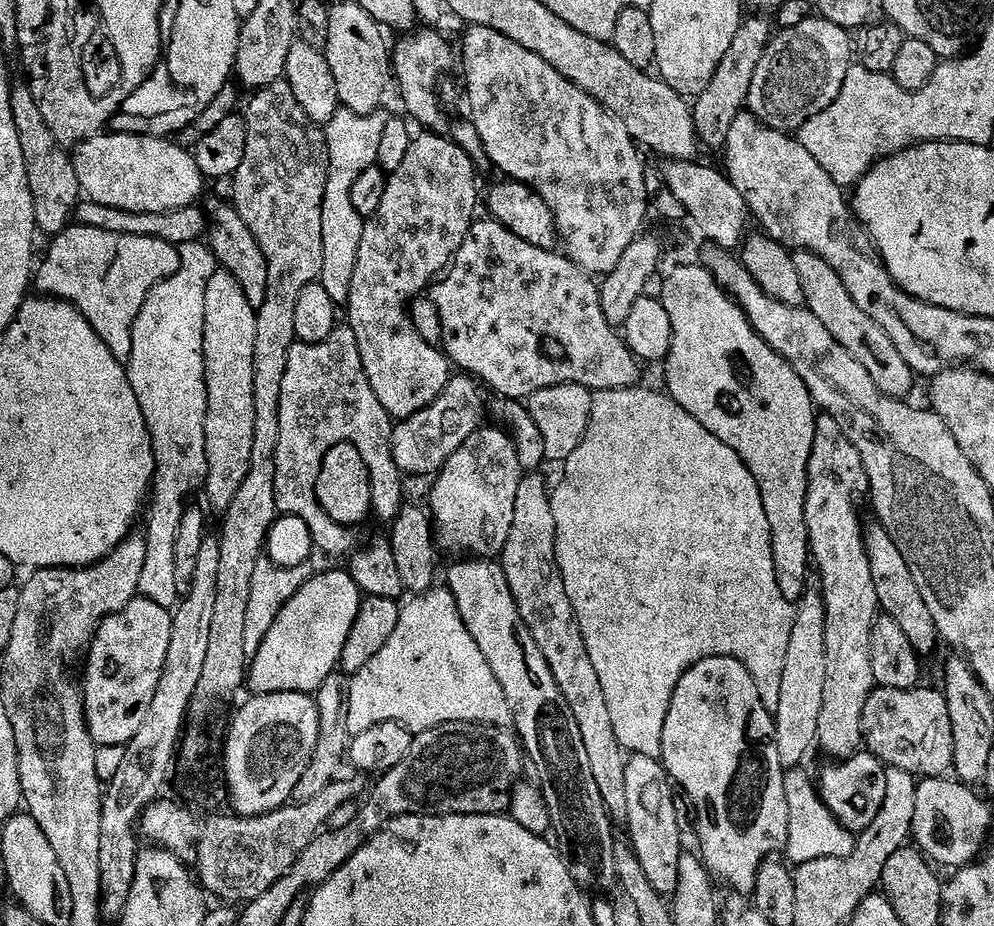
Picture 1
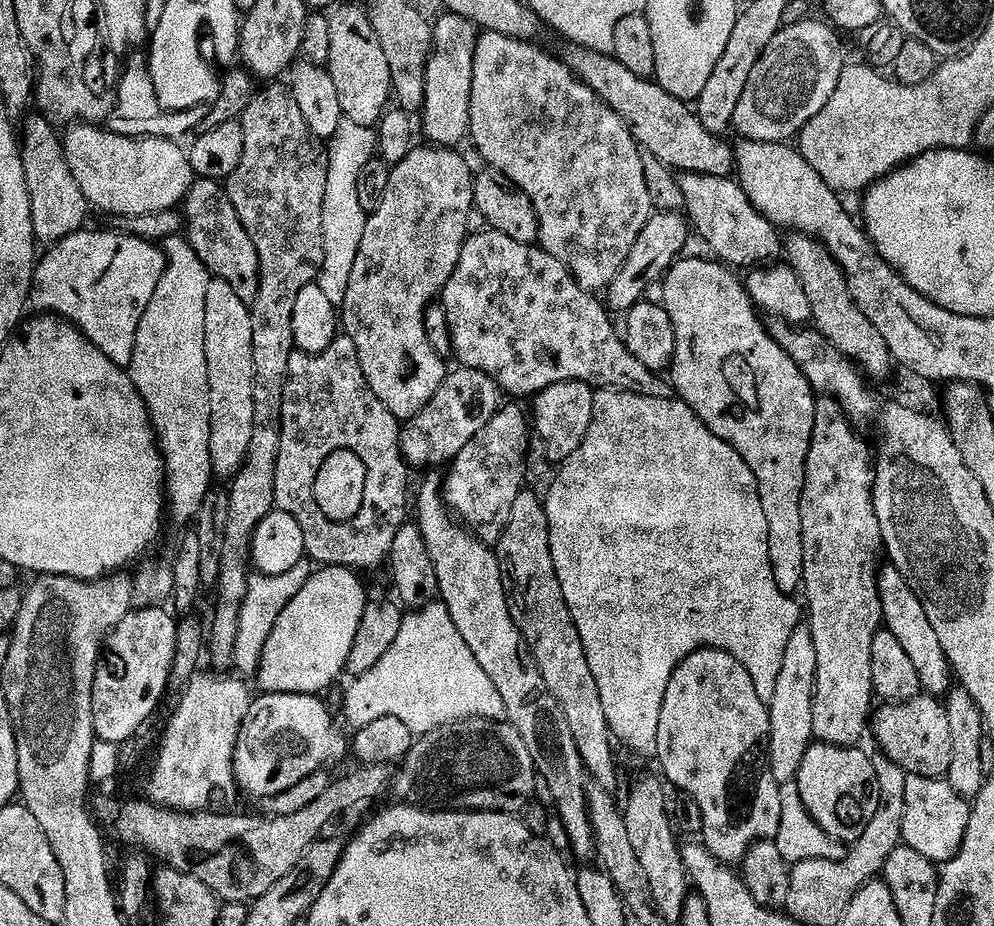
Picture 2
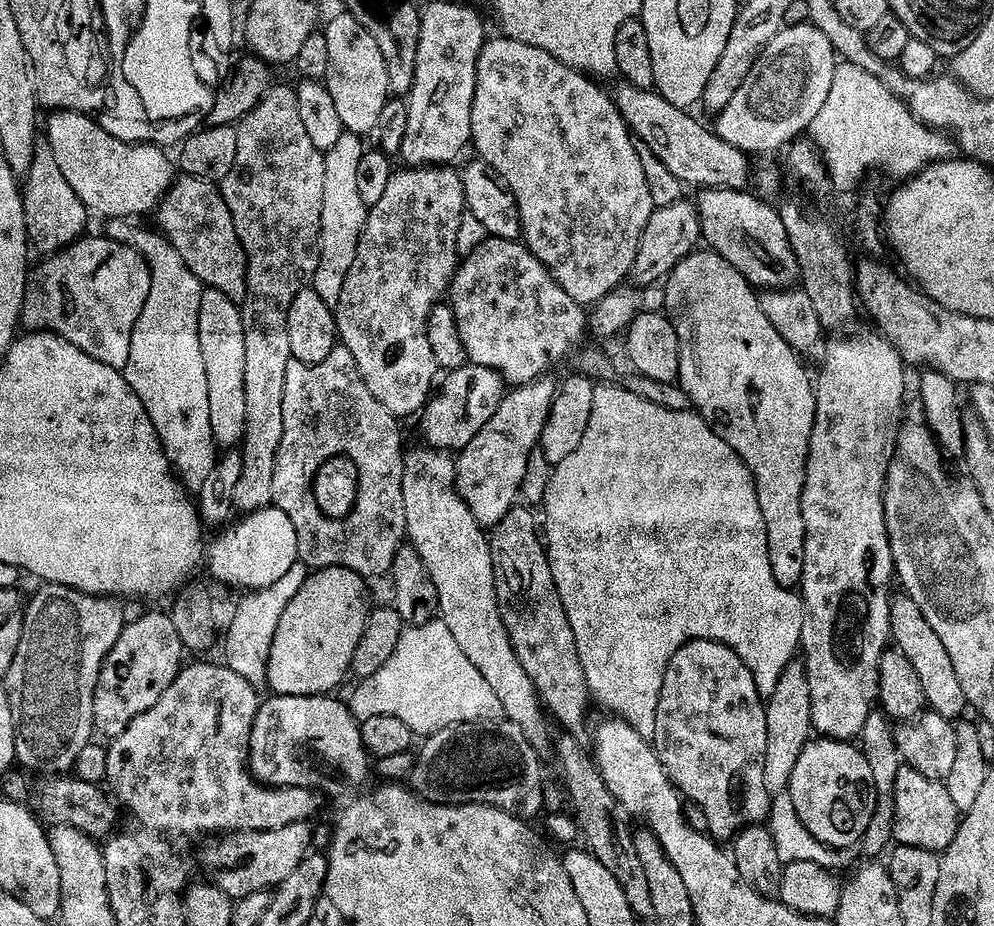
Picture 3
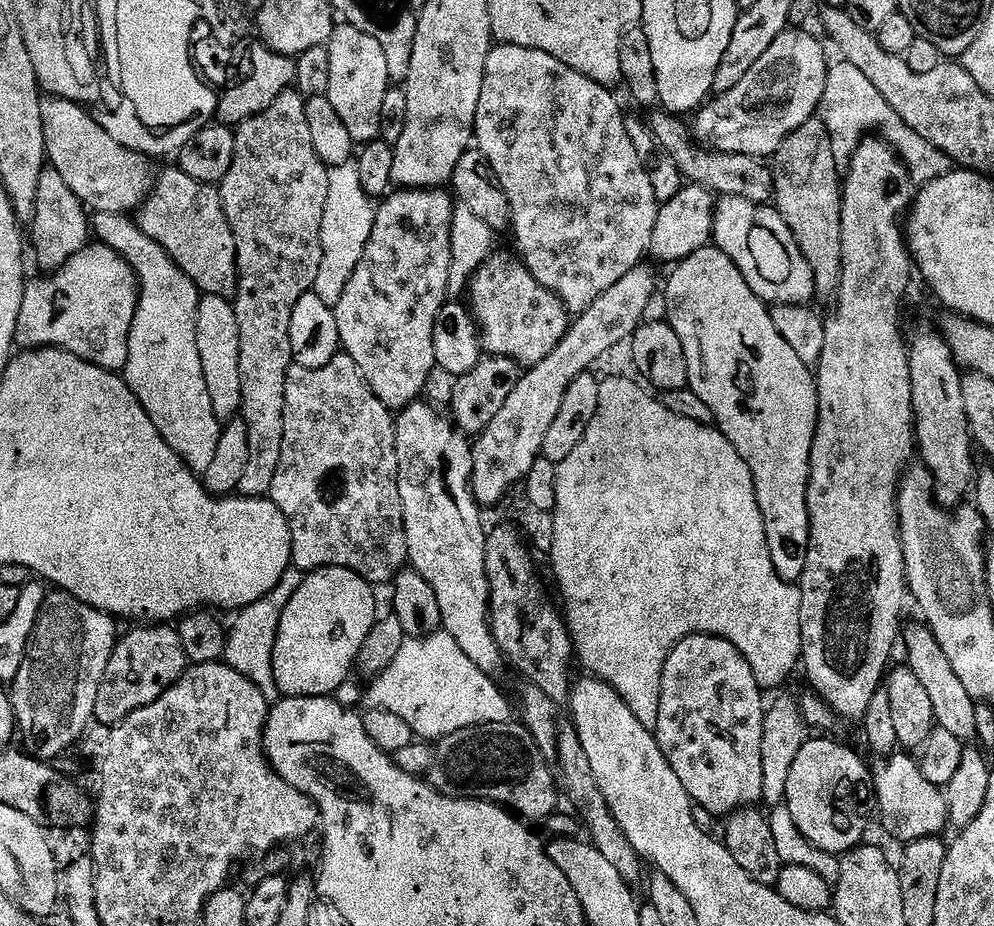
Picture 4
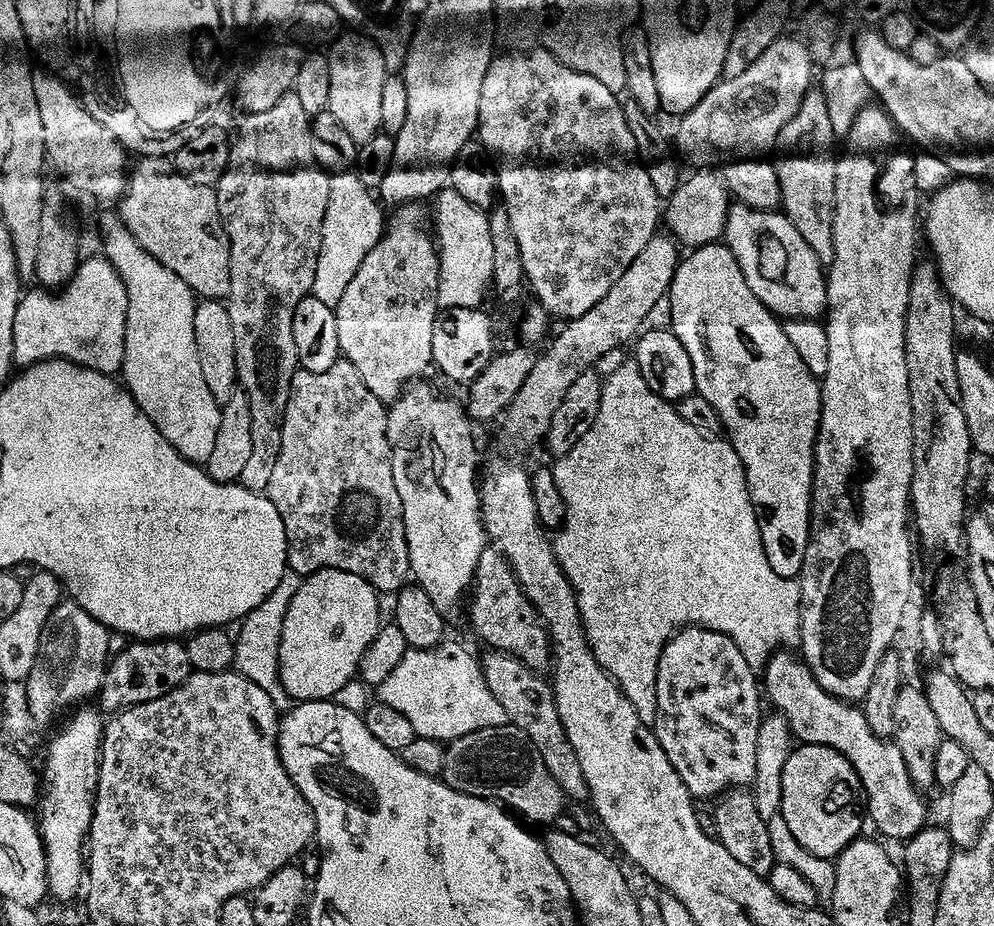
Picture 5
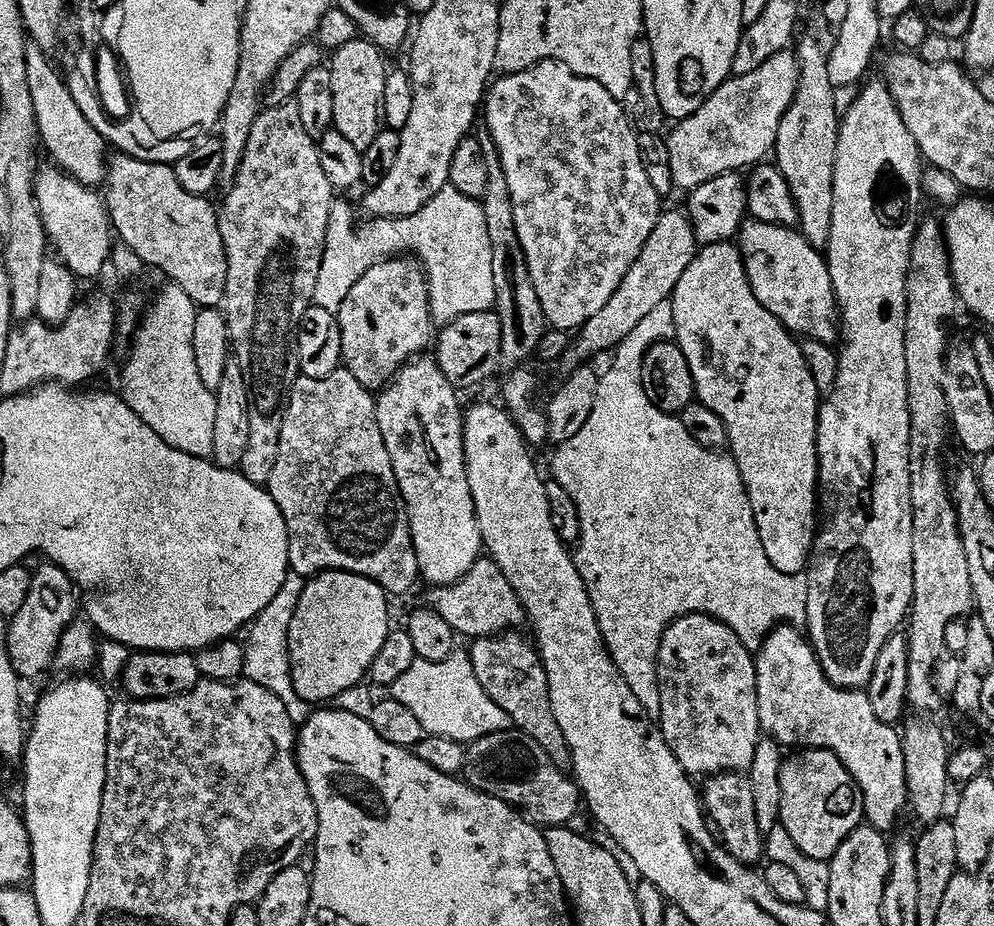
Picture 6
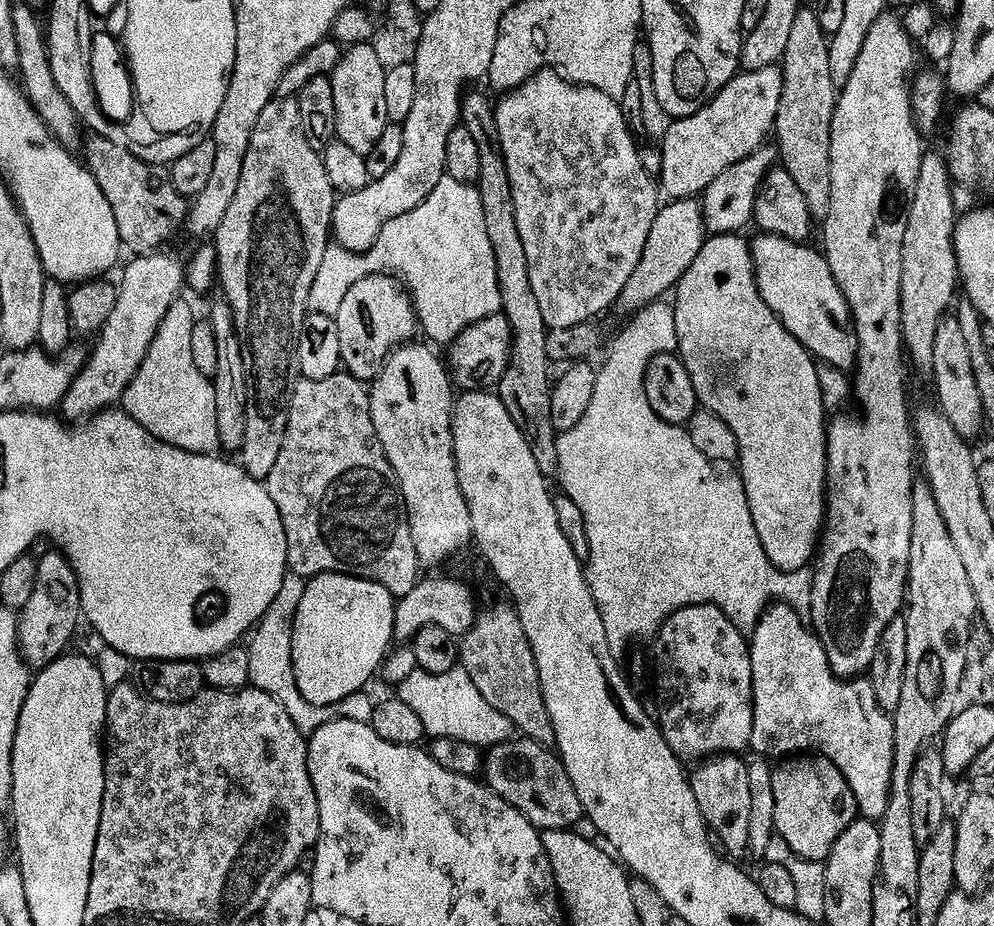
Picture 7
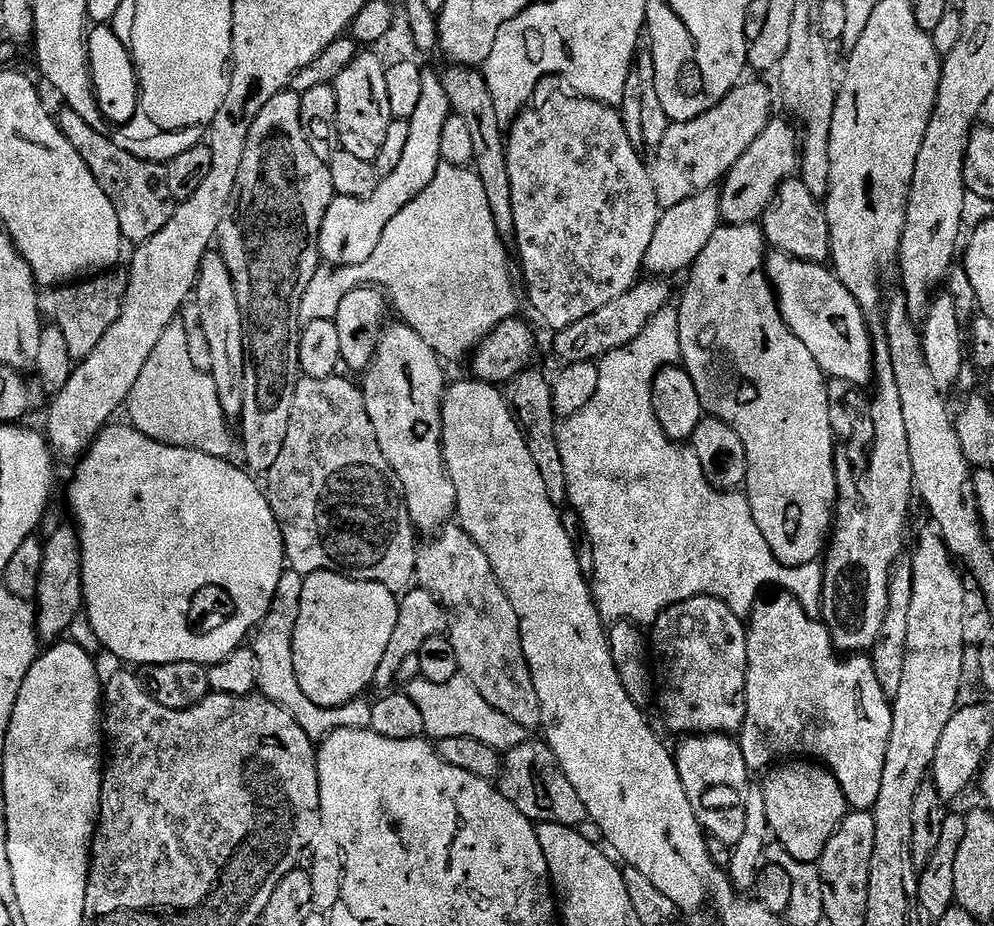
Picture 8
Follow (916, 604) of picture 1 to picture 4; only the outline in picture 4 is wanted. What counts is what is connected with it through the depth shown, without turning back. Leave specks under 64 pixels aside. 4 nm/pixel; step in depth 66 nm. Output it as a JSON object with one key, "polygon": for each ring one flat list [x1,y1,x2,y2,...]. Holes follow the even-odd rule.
{"polygon":[[917,622,903,629,902,632,902,652,908,655,906,667,914,670,914,675,918,677,930,697,930,703,934,706,934,718,936,724,942,730,950,730,954,738,962,742,972,742,977,739,975,732,974,712,978,707,977,701,973,700,970,694,966,694,966,686,962,686,962,681,958,674,950,666,950,658,946,658,946,653,942,646,938,646,938,638,934,638,931,628,923,622]]}

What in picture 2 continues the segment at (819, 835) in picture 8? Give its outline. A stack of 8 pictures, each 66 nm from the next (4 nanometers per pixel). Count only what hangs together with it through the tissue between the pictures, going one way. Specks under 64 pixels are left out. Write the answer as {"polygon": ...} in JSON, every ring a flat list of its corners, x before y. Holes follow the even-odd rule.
{"polygon":[[814,742,806,750,806,758,802,758,802,766,798,770,795,783,802,794,802,802,806,810,830,834,830,838,839,840,845,846,855,844,862,834,866,834,866,826,878,814,880,805,880,791,878,790,878,774,872,765,872,756,863,752,863,747,839,748,837,744,826,744,823,742]]}

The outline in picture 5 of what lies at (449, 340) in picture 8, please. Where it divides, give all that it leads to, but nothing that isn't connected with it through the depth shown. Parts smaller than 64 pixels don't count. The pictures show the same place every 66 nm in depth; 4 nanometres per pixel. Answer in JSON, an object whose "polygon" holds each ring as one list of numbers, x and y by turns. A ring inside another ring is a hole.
{"polygon":[[355,171,343,172,331,177,330,206,326,206,326,222,322,226,322,250,318,258,318,274,314,278,312,287,312,295,318,298,318,302,326,302,326,306,334,309,340,305,346,294,346,286,350,286,350,282,354,282,360,264,366,262,366,254,370,254,374,250,374,246,378,246,378,242,384,236,386,212,384,216,383,210,385,211,381,201,369,189,362,186],[451,190,441,192,435,204,434,239,440,249,438,294,441,309,480,308,493,287,494,241,490,239,489,213,470,206,466,198]]}

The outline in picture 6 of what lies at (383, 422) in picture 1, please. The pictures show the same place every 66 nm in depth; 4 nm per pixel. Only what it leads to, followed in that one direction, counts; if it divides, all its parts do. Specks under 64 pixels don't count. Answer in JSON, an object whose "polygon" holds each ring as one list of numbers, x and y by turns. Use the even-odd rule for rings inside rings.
{"polygon":[[341,366,334,374,326,374,326,378,306,378,300,376,296,385,292,387,292,393,288,395,288,403,283,411,284,421,282,422,282,438,278,446,278,463,274,466,274,474,270,474,266,491,274,498,282,518,286,518,286,530,290,542,290,558,288,559,289,569,295,575,305,578,319,576,322,572,353,572,359,576,365,576,382,586,389,597,404,596,416,580,421,579,418,558,412,541,412,531,408,521,408,508,400,498,400,487,396,485,394,466,390,462,390,450,386,450,386,442,382,442,382,430,378,426,376,417,376,396,354,374,350,374,347,368]]}

